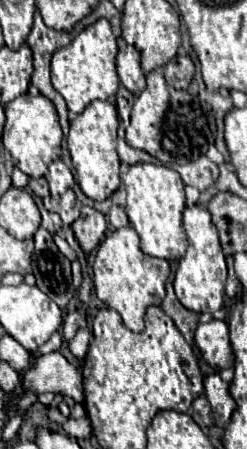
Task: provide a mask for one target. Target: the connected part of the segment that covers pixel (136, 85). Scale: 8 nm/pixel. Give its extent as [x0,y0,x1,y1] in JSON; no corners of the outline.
[117,46,145,96]

